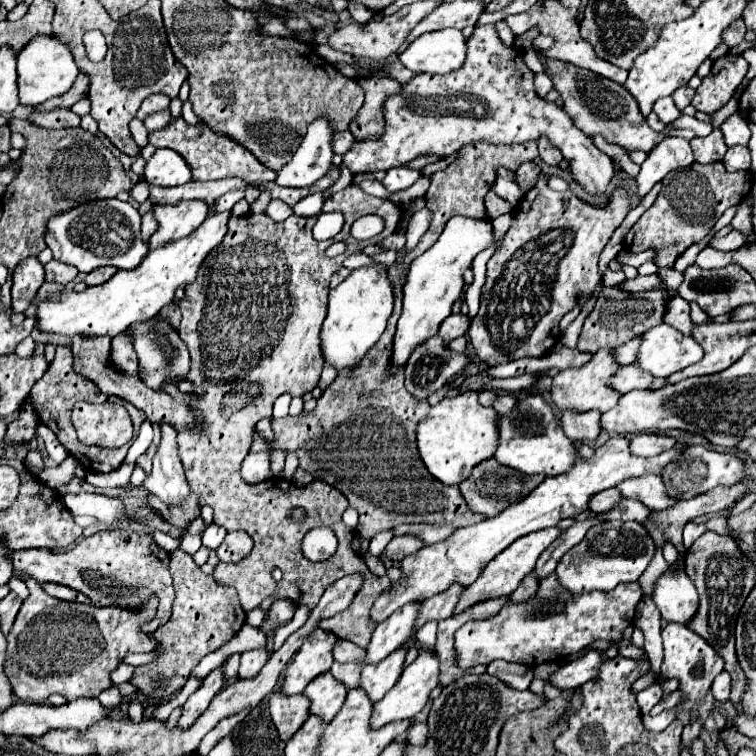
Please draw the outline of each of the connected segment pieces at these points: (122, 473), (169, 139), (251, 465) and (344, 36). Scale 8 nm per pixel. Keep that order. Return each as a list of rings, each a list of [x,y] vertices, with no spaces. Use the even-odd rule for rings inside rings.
[[[121,465],[117,471],[111,471],[107,475],[103,475],[103,481],[97,481],[97,487],[125,487],[129,485],[129,477],[131,477],[133,465]]]
[[[173,119],[165,129],[149,133],[149,144],[141,150],[141,156],[148,161],[155,147],[169,147],[185,155],[185,161],[189,163],[193,171],[195,181],[209,181],[209,179],[225,179],[225,177],[239,177],[247,183],[259,183],[259,181],[275,181],[277,173],[267,169],[263,163],[259,163],[245,147],[231,141],[229,137],[221,137],[215,131],[211,131],[207,125],[187,125],[183,119]]]
[[[251,453],[251,455],[247,455],[243,465],[241,465],[241,477],[249,485],[267,481],[271,477],[269,455],[267,453]]]
[[[417,1],[417,3],[411,3],[411,5],[405,5],[401,7],[397,13],[389,15],[389,17],[383,17],[379,21],[369,21],[369,23],[351,23],[351,25],[345,25],[341,29],[337,29],[331,37],[329,37],[329,45],[333,49],[341,49],[345,53],[351,53],[355,55],[357,59],[361,61],[387,61],[391,55],[397,53],[397,49],[401,47],[401,43],[405,43],[409,31],[413,31],[413,27],[425,19],[425,15],[429,15],[431,11],[435,11],[439,7],[437,1]]]

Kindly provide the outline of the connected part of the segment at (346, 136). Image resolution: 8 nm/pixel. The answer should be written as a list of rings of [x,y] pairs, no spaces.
[[[347,129],[347,131],[343,131],[343,133],[337,133],[335,135],[335,139],[333,139],[333,151],[335,153],[339,153],[339,155],[345,155],[345,151],[349,149],[349,145],[353,145],[355,143],[355,137],[353,137],[353,133]]]

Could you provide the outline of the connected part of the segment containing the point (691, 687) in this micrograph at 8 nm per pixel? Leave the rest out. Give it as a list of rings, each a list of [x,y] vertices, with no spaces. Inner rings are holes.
[[[667,623],[665,625],[665,629],[663,629],[663,649],[665,649],[665,657],[663,657],[663,665],[661,665],[661,675],[679,679],[679,691],[683,693],[685,701],[681,705],[677,705],[675,709],[659,713],[657,717],[643,717],[645,729],[653,731],[653,733],[663,731],[681,713],[697,711],[707,697],[707,691],[711,689],[711,683],[713,683],[715,675],[719,675],[723,671],[723,665],[725,665],[723,659],[717,655],[717,651],[709,643],[705,643],[705,639],[697,637],[697,633],[689,631],[681,623]]]

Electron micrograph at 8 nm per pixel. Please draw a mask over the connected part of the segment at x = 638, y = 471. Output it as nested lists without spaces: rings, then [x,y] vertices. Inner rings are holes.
[[[623,435],[611,437],[603,447],[597,449],[597,453],[591,461],[577,459],[577,463],[571,471],[567,471],[563,475],[555,475],[555,477],[545,477],[545,481],[539,487],[535,487],[525,499],[521,499],[521,503],[515,503],[515,505],[503,509],[499,515],[487,517],[481,523],[475,523],[471,527],[455,529],[453,535],[449,535],[449,539],[435,543],[435,545],[421,547],[421,551],[415,551],[413,555],[405,557],[401,561],[401,571],[405,577],[403,577],[401,585],[391,589],[391,595],[387,595],[387,597],[381,595],[375,601],[373,611],[371,611],[373,621],[381,623],[395,609],[403,607],[405,603],[417,601],[417,599],[427,599],[435,593],[441,593],[455,581],[469,587],[479,577],[483,567],[495,555],[499,555],[503,549],[507,549],[515,539],[519,539],[527,533],[545,529],[545,527],[553,527],[563,519],[571,519],[583,511],[589,511],[589,499],[595,493],[605,491],[609,487],[617,487],[625,479],[641,477],[647,473],[659,475],[663,471],[663,467],[667,467],[673,459],[677,459],[677,455],[681,455],[681,451],[685,451],[685,447],[689,447],[689,445],[677,445],[673,449],[669,449],[669,453],[661,453],[661,455],[643,459],[643,457],[633,457],[629,453],[627,445],[629,445],[629,437],[623,437]]]

